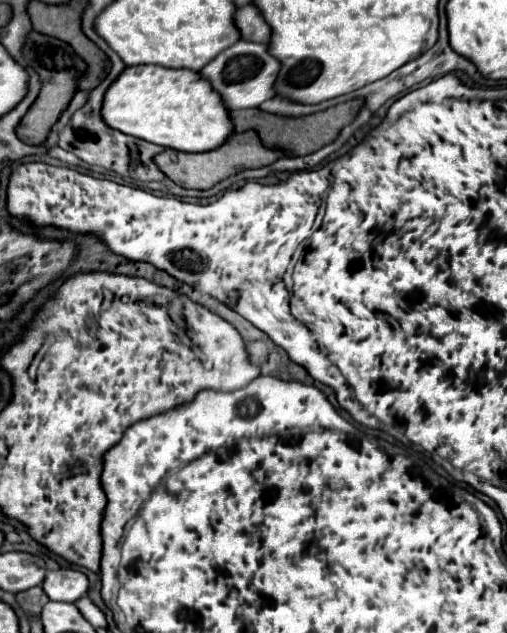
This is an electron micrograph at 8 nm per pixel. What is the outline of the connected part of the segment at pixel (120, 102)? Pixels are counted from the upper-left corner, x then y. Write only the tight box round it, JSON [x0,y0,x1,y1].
[103,66,235,152]

